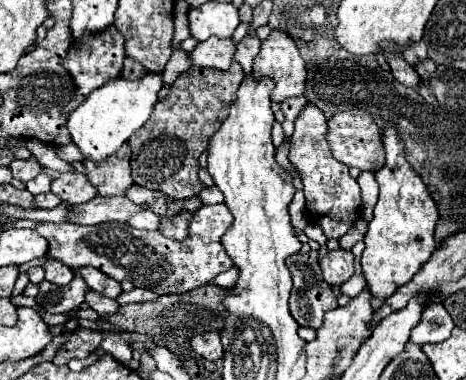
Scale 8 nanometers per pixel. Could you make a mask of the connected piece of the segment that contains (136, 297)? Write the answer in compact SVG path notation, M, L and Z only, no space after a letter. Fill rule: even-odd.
M134 288L130 292L122 292L116 302L118 304L128 304L128 302L148 302L148 300L156 300L158 294L148 290L148 288Z

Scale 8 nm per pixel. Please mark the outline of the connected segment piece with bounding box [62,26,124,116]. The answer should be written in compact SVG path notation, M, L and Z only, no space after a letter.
M110 26L106 32L100 32L98 36L92 36L90 40L86 40L86 48L78 48L78 52L68 52L62 66L70 72L76 90L74 90L72 100L64 106L62 116L68 116L90 92L94 92L102 84L106 84L114 78L120 78L122 62L124 62L124 40L122 40L122 36L118 36L114 26Z

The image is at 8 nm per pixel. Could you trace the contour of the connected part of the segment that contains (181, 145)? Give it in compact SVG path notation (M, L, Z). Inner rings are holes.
M232 60L230 70L190 68L182 72L170 86L168 96L154 106L150 120L128 140L134 184L160 190L178 200L198 196L204 188L198 180L198 158L228 116L242 78L242 66L236 60Z

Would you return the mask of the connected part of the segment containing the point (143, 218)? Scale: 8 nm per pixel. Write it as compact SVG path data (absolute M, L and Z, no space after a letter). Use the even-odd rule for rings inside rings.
M140 210L128 220L128 224L132 228L140 228L140 230L156 230L158 228L158 216L150 210Z

